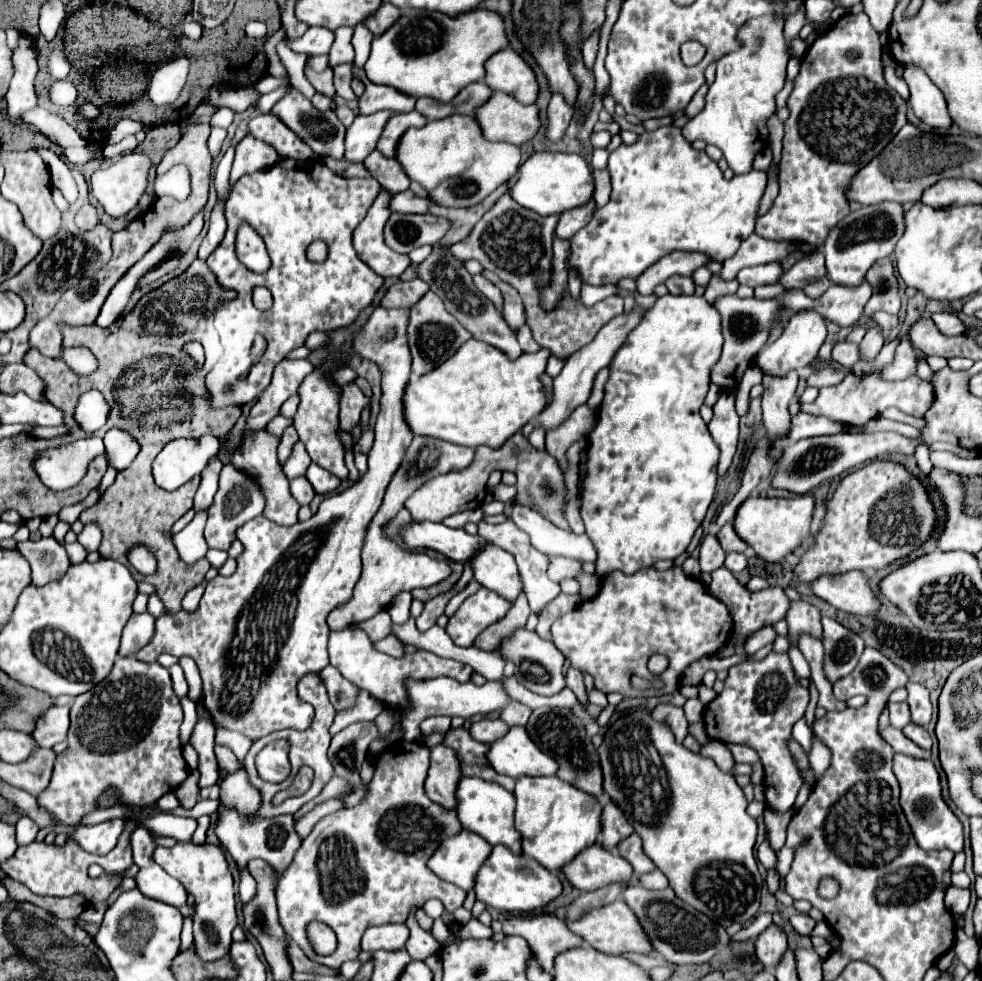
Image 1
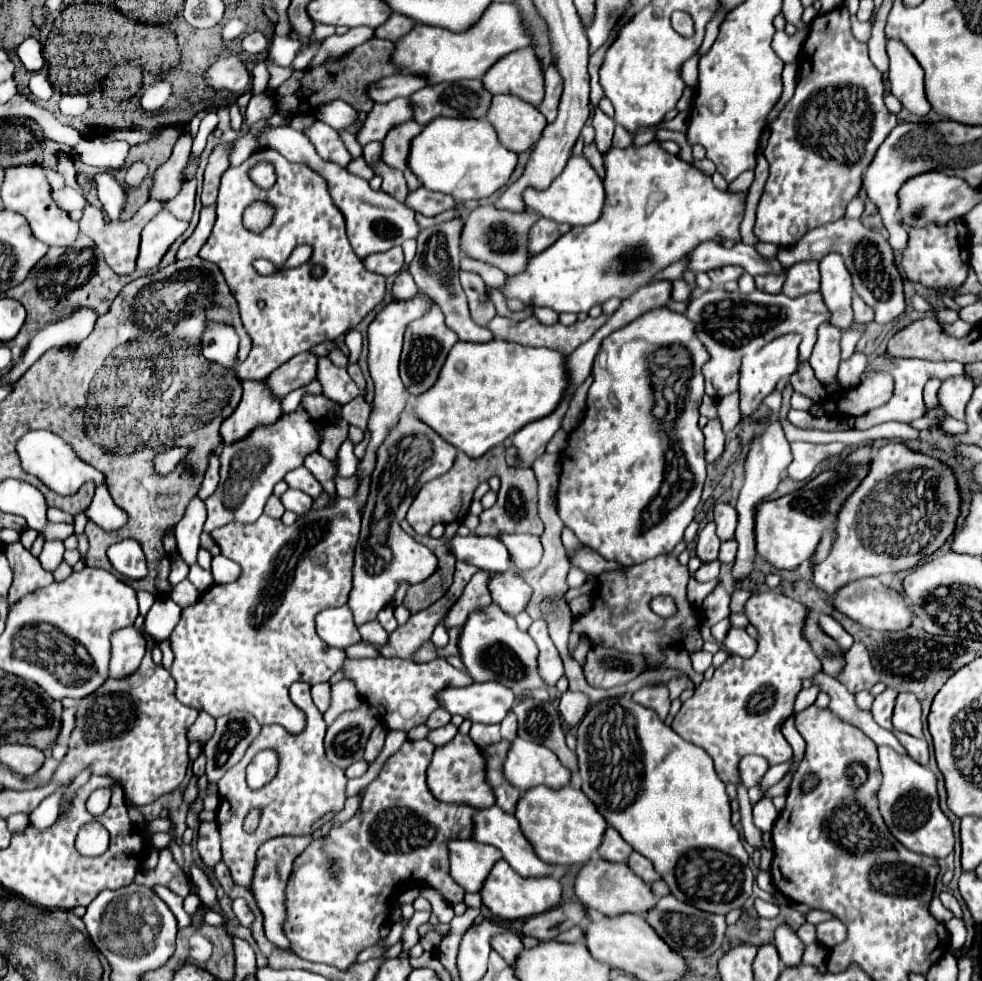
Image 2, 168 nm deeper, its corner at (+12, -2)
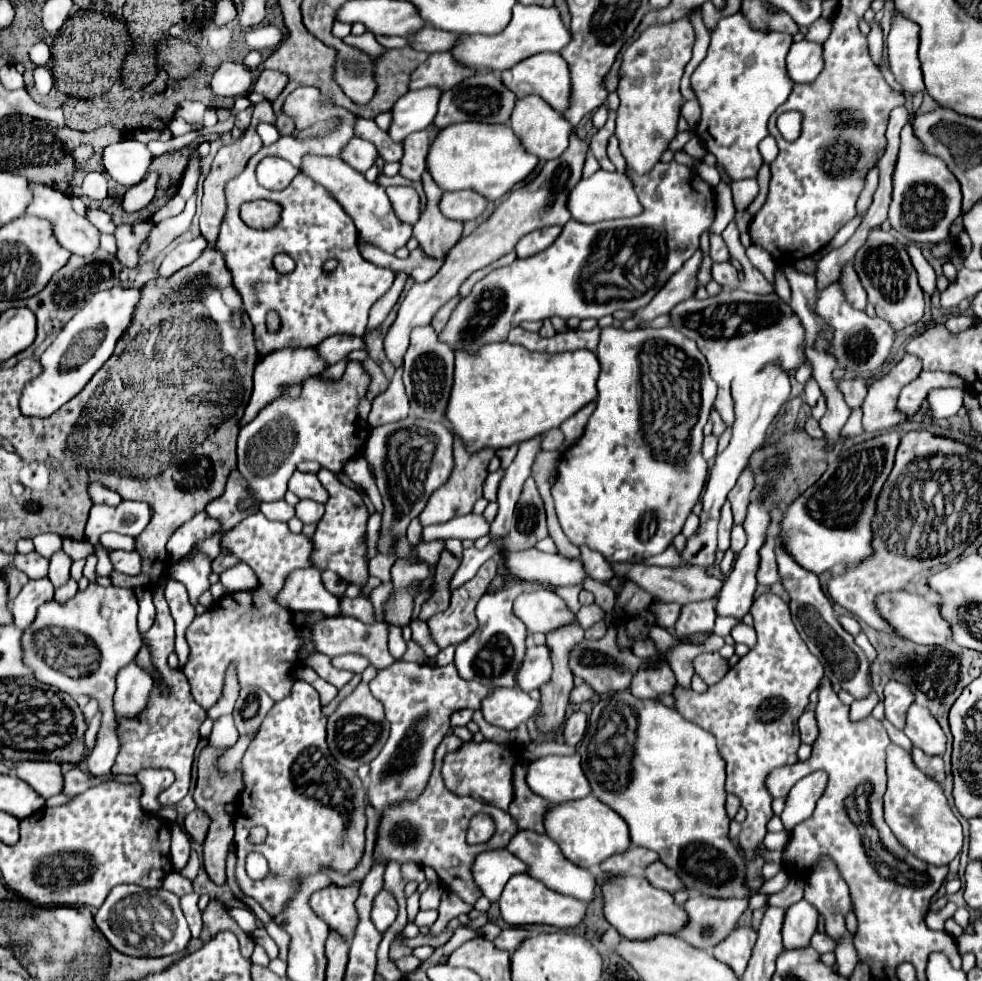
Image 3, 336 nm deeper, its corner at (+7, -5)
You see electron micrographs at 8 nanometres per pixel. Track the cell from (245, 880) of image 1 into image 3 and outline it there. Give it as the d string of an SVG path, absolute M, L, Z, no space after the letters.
M263 927L255 929L255 931L251 933L251 937L253 937L253 941L255 941L257 945L261 945L261 947L267 951L269 959L275 959L275 957L277 957L277 945L275 945L275 941L267 935L267 931L265 931Z

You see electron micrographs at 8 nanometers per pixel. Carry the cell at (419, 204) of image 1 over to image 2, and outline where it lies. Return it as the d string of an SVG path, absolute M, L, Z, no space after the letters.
M418 188L416 192L410 192L410 196L406 198L406 206L424 214L424 216L438 216L446 210L456 208L458 200L452 200L452 196L448 196L448 194Z

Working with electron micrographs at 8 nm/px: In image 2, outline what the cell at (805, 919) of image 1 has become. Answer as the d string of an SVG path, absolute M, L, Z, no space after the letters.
M804 924L804 926L798 928L798 936L800 936L800 940L808 946L808 944L816 942L816 928L814 928L812 924Z

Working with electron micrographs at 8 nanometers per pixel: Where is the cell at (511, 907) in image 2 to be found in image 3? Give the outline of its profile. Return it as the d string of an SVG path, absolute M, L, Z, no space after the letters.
M527 873L513 875L501 897L499 897L499 909L501 917L505 923L521 927L521 925L533 925L533 923L545 923L545 925L555 925L555 927L575 927L581 923L585 915L585 903L579 899L573 899L569 895L561 895L553 889L547 889L543 883L537 883L533 877Z

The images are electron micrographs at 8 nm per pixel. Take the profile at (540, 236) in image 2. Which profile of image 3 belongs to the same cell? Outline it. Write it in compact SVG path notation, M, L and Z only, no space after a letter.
M543 227L543 229L537 229L537 231L525 235L515 247L517 257L529 257L529 255L545 251L547 247L553 245L553 241L557 239L559 233L561 233L561 227Z

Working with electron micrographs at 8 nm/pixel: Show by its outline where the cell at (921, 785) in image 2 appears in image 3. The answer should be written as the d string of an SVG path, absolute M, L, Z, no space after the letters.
M897 745L887 747L887 777L887 791L883 795L885 823L891 827L897 841L901 841L905 849L921 861L949 865L949 861L953 861L961 851L963 831L943 795L943 787L919 771L911 759L911 753Z

